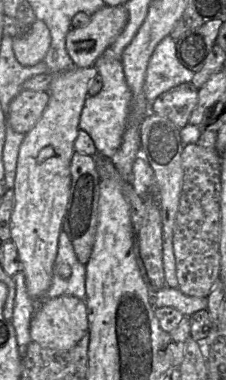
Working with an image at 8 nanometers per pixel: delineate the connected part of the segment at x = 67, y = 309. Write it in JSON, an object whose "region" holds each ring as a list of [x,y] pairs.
{"region":[[[71,295],[44,298],[36,304],[30,323],[32,342],[68,350],[88,332],[88,312],[83,300]]]}

